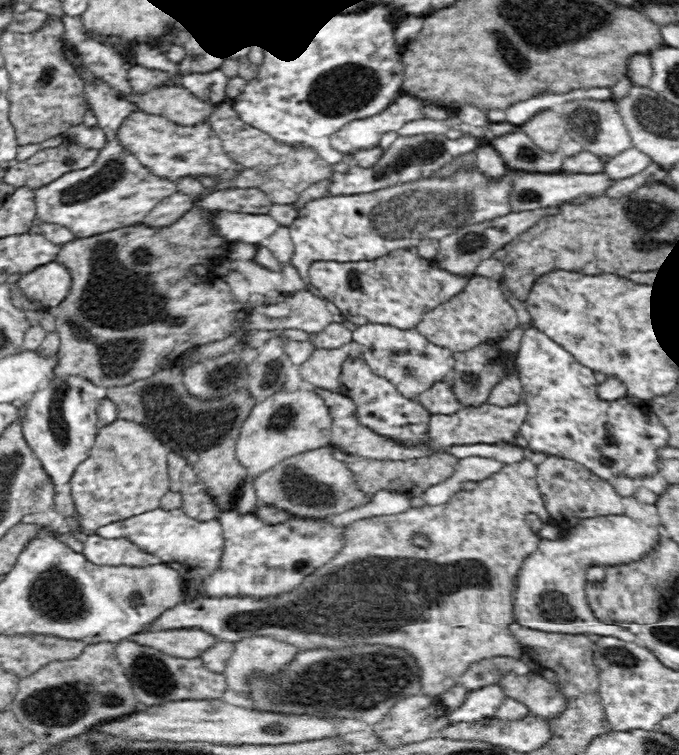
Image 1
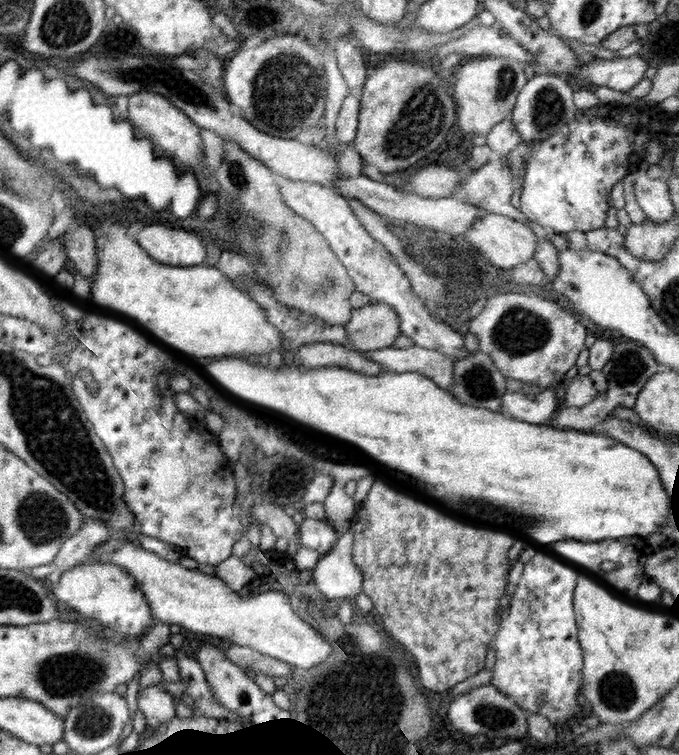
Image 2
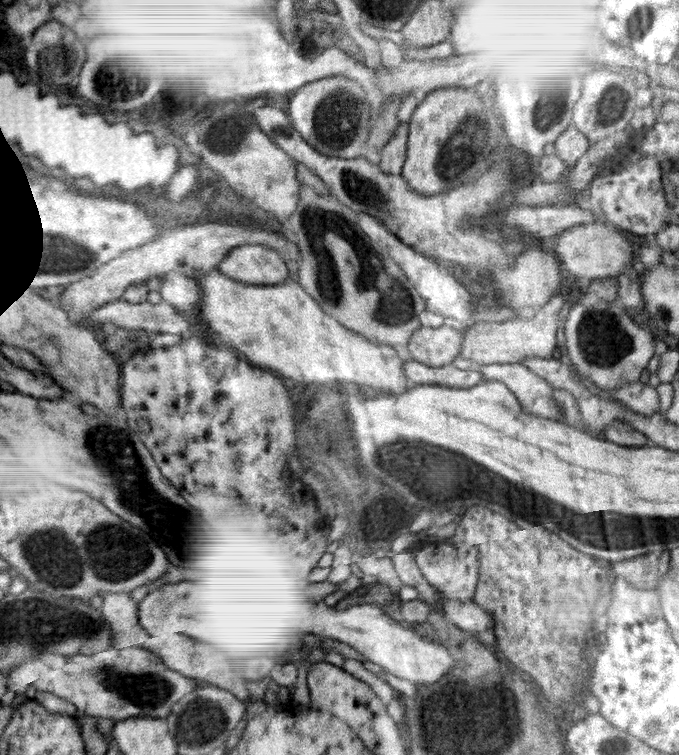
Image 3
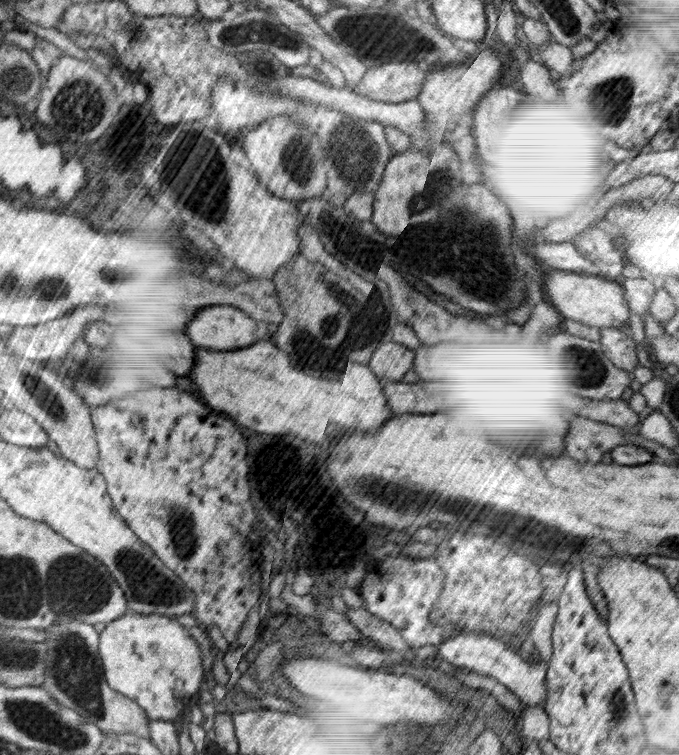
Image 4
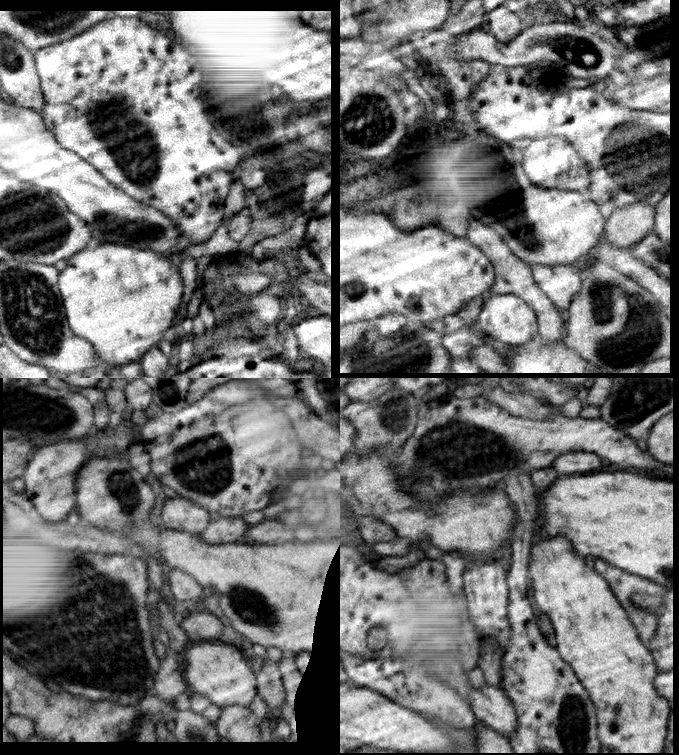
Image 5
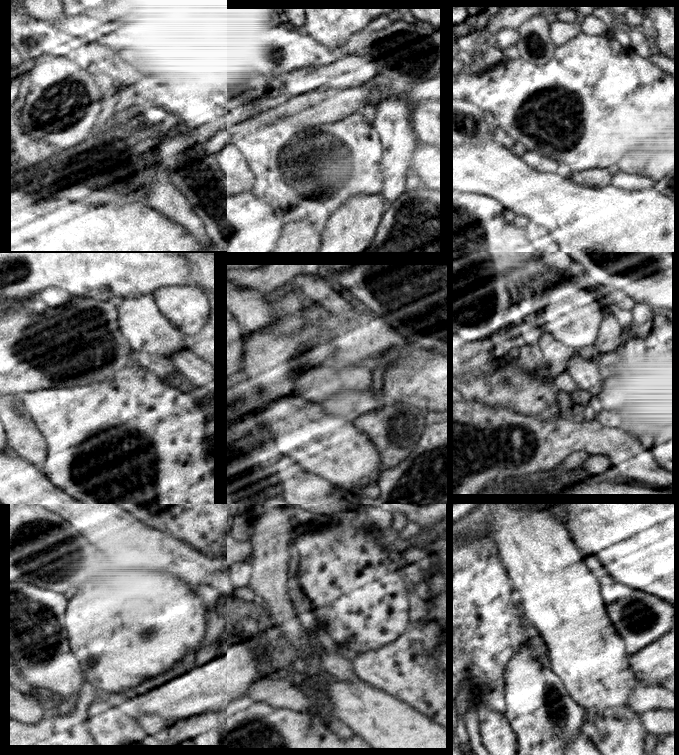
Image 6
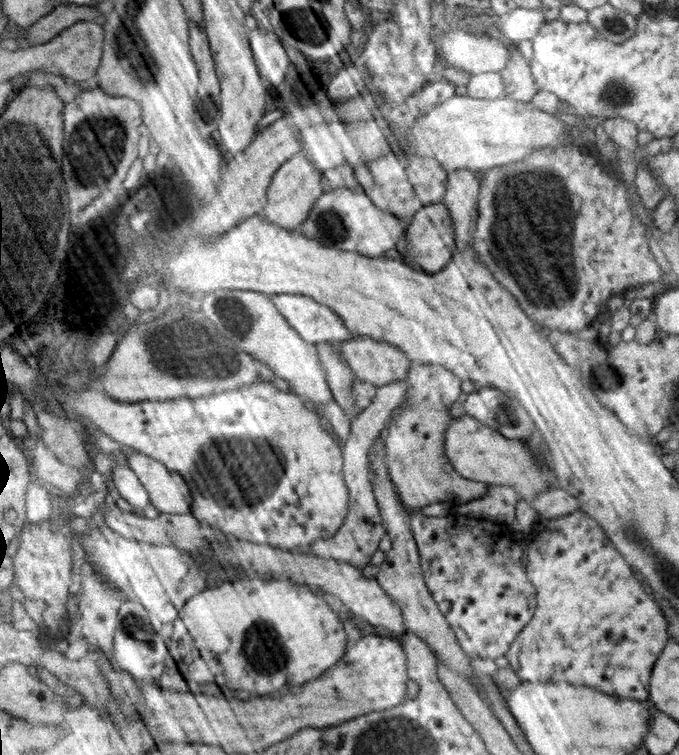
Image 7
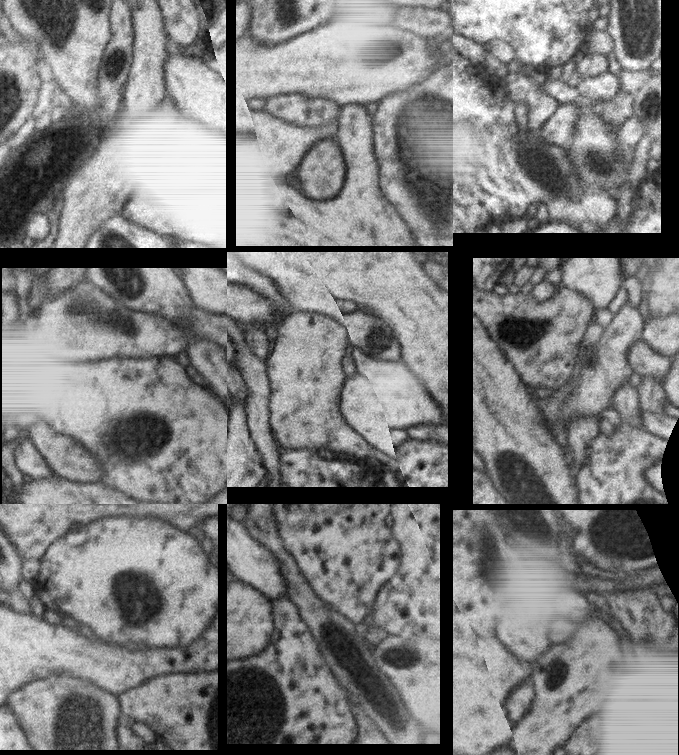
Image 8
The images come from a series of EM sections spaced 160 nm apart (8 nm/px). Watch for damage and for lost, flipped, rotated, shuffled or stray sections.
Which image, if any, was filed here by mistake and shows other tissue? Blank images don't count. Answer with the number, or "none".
1

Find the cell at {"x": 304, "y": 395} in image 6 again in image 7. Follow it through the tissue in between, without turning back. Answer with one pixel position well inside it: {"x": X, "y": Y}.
{"x": 375, "y": 363}

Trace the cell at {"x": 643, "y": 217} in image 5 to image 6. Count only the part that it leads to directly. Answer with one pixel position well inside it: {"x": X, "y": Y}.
{"x": 299, "y": 244}

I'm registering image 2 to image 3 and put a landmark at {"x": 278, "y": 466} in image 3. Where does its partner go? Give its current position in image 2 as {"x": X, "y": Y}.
{"x": 191, "y": 407}

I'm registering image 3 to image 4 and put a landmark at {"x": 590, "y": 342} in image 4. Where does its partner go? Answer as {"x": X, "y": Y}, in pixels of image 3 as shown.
{"x": 613, "y": 306}

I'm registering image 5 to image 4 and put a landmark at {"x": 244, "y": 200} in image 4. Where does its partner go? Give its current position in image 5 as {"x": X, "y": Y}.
{"x": 526, "y": 199}

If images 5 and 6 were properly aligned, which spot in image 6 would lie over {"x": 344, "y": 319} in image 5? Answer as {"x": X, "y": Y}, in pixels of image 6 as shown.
{"x": 13, "y": 298}

